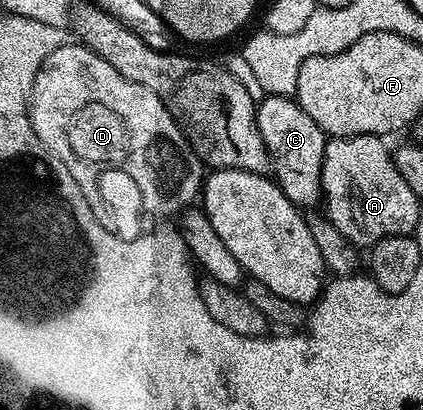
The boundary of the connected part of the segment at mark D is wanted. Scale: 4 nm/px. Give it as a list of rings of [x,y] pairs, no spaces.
[[[69,43],[59,45],[40,64],[40,70],[32,84],[32,96],[28,99],[28,118],[34,135],[44,138],[64,162],[72,165],[93,165],[96,171],[124,169],[141,192],[145,214],[157,213],[160,217],[172,217],[179,209],[187,210],[191,201],[201,196],[206,169],[201,164],[191,143],[180,130],[180,125],[170,111],[147,87],[142,87],[114,71],[106,59],[102,59],[85,45]]]

